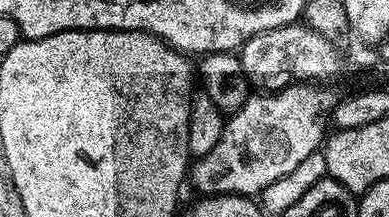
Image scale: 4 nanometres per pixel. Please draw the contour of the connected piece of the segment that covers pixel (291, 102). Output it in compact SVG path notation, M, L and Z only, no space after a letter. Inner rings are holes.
M310 85L298 86L302 87L286 87L275 95L251 94L242 110L223 122L220 141L216 141L212 153L201 156L192 167L192 179L194 175L203 196L257 196L323 146L327 131L322 124L322 99L306 87Z

